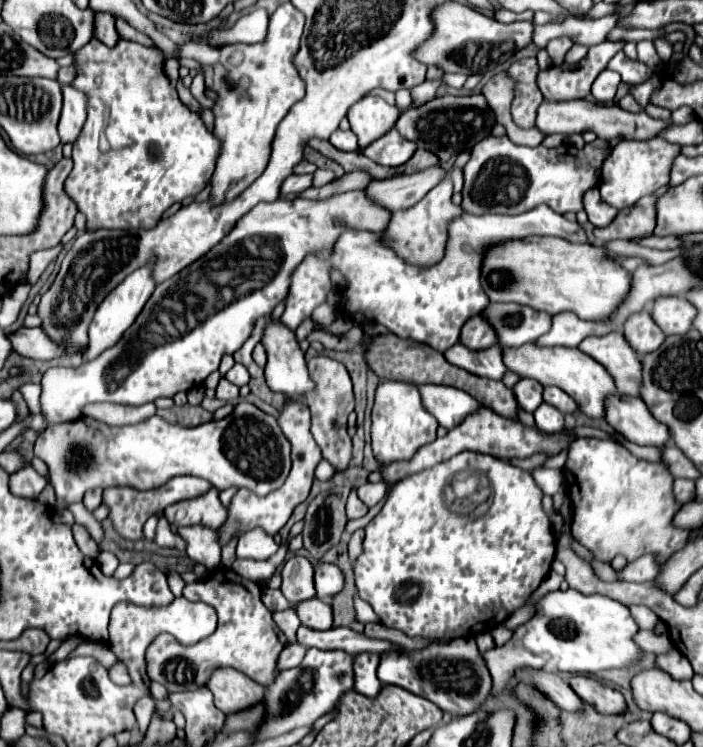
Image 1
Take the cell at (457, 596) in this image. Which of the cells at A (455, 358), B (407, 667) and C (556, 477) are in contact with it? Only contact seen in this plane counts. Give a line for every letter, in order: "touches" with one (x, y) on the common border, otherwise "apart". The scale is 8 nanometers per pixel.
A: apart
B: touches (462, 637)
C: touches (536, 484)

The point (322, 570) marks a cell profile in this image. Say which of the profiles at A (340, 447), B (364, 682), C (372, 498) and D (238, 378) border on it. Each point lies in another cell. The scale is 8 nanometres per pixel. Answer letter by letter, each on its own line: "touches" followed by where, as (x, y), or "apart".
A: apart
B: apart
C: apart
D: apart

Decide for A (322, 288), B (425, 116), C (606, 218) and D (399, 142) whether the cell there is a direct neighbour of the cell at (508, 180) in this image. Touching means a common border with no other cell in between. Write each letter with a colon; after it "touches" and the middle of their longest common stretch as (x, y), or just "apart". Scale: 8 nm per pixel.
A: touches (516, 214)
B: touches (480, 140)
C: touches (584, 196)
D: apart

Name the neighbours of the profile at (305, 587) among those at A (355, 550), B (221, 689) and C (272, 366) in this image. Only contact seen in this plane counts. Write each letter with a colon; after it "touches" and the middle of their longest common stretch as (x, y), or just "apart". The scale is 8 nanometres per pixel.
A: apart
B: apart
C: apart

